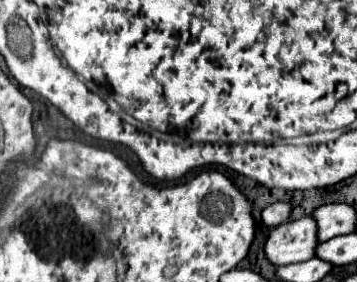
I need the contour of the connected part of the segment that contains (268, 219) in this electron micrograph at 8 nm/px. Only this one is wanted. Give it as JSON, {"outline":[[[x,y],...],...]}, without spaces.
{"outline":[[[272,203],[262,209],[262,221],[268,227],[276,227],[284,221],[288,221],[290,215],[290,205],[288,203]]]}

